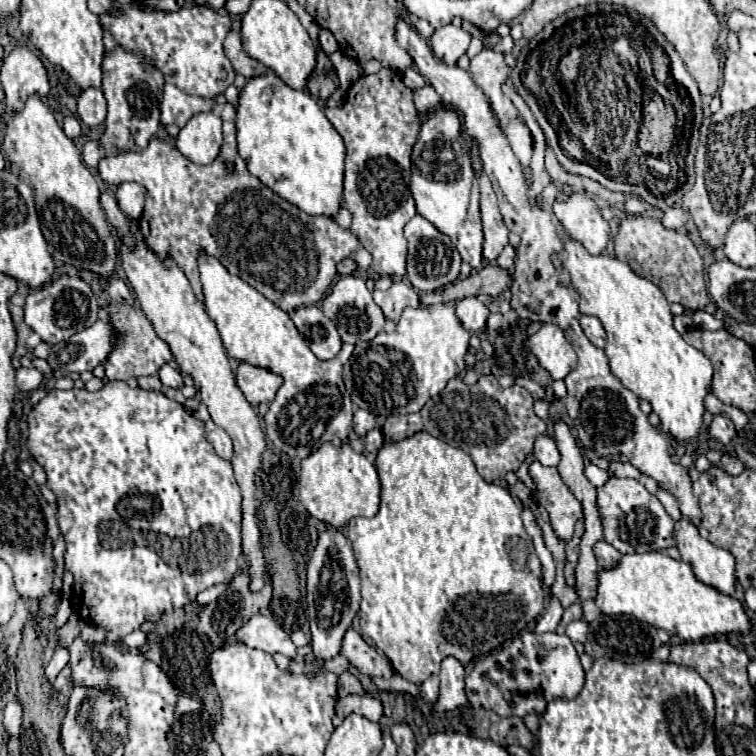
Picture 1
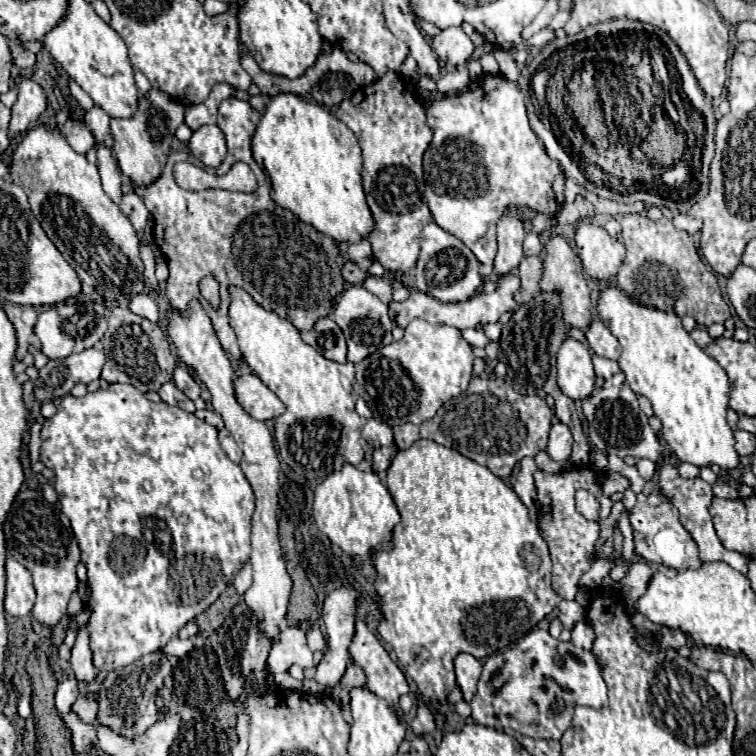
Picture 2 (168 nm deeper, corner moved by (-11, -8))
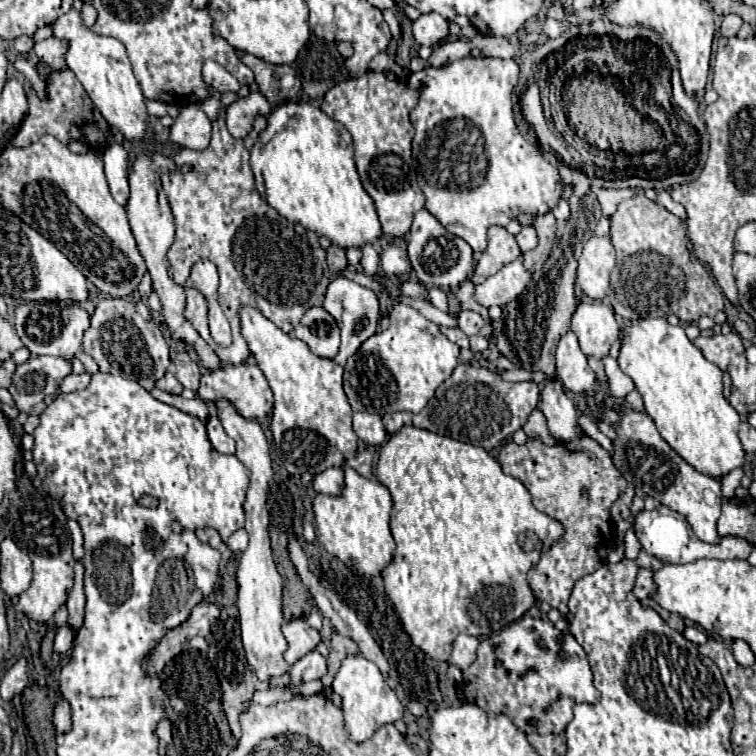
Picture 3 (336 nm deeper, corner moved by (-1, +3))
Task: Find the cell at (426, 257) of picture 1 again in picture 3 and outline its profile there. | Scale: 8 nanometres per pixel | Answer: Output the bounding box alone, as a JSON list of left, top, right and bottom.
[408,208,474,288]

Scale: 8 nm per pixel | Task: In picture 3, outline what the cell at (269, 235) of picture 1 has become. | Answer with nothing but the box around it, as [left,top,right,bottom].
[162,92,330,364]

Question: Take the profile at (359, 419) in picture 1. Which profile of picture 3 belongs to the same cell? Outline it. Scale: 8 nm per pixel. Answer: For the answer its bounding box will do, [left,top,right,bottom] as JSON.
[354,412,386,446]

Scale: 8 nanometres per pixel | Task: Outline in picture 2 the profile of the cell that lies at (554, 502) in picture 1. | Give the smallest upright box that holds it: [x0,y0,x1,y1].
[534,465,612,599]

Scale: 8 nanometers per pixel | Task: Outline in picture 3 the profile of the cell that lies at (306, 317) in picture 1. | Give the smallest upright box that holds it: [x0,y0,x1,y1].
[294,308,340,358]

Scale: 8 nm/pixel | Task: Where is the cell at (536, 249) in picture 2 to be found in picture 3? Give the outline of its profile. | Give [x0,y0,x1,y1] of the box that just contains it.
[516,226,538,252]

